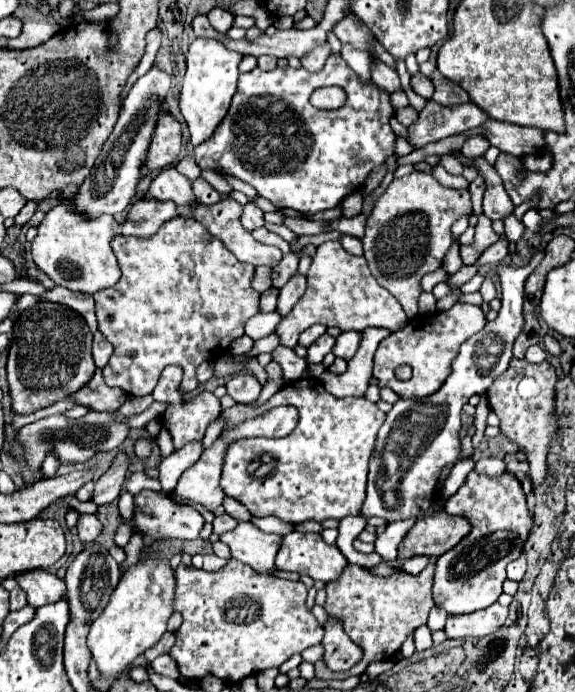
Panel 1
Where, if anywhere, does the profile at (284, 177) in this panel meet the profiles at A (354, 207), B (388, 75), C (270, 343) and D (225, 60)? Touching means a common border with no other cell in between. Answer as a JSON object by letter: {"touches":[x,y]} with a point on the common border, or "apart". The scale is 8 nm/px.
{"A":{"touches":[347,195]},"B":{"touches":[380,87]},"C":"apart","D":{"touches":[223,116]}}

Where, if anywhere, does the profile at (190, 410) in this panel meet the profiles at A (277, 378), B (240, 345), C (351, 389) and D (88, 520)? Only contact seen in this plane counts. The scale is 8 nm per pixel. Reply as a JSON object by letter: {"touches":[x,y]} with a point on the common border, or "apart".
{"A":"apart","B":"apart","C":"apart","D":"apart"}

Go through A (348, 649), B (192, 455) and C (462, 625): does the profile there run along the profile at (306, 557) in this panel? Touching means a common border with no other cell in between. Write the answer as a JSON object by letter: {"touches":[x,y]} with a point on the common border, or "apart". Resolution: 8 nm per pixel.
{"A":"apart","B":"apart","C":"apart"}

